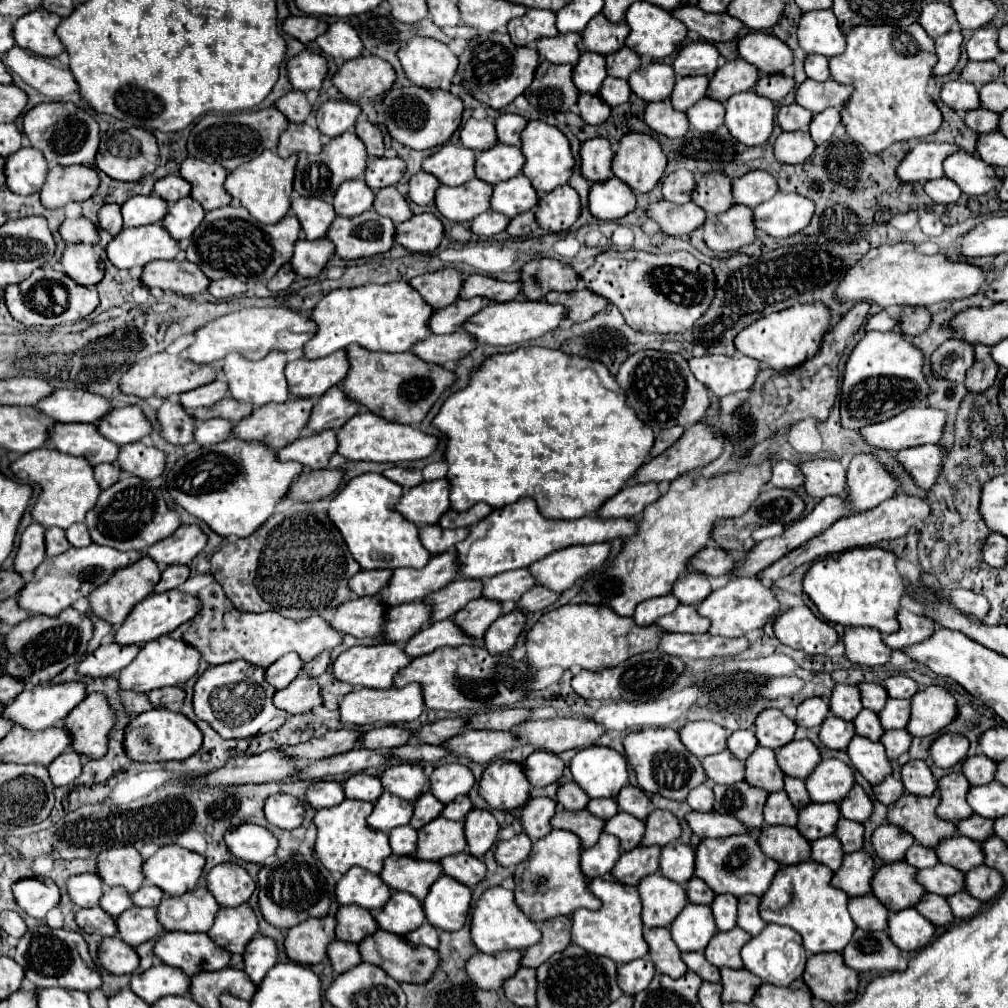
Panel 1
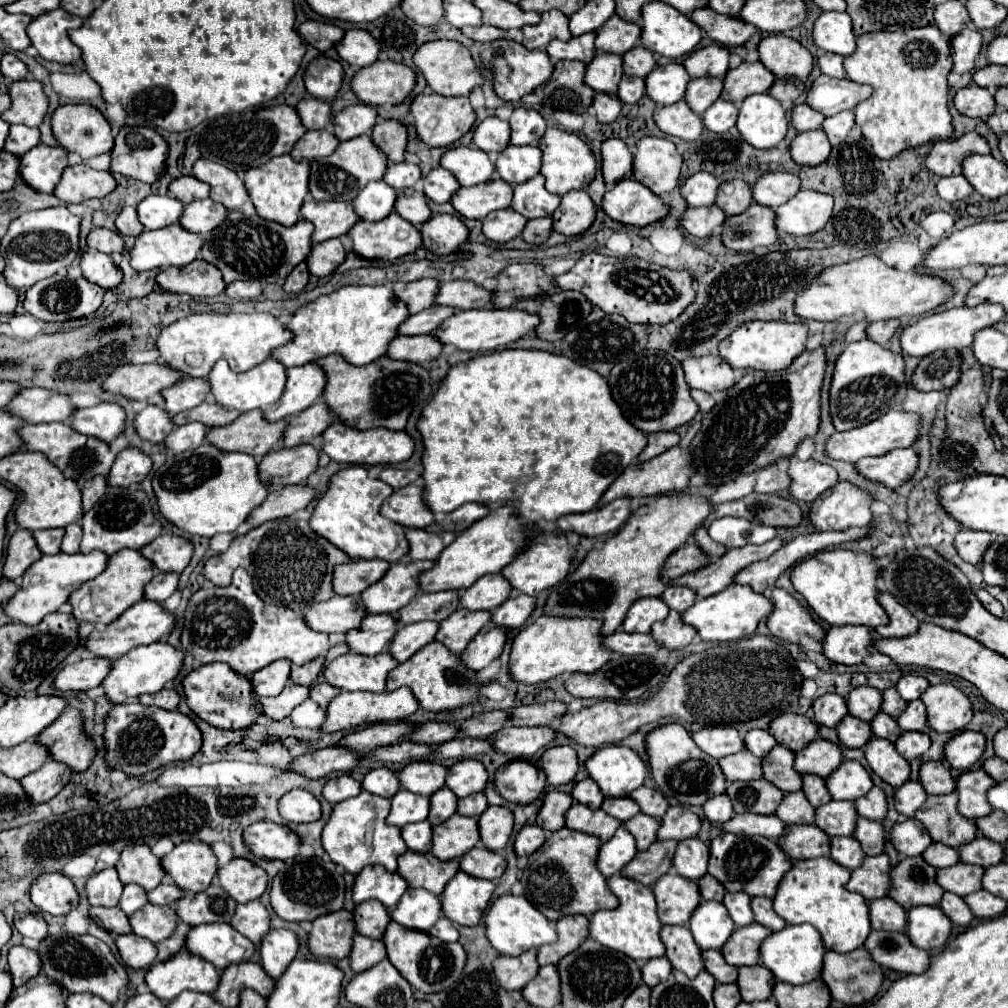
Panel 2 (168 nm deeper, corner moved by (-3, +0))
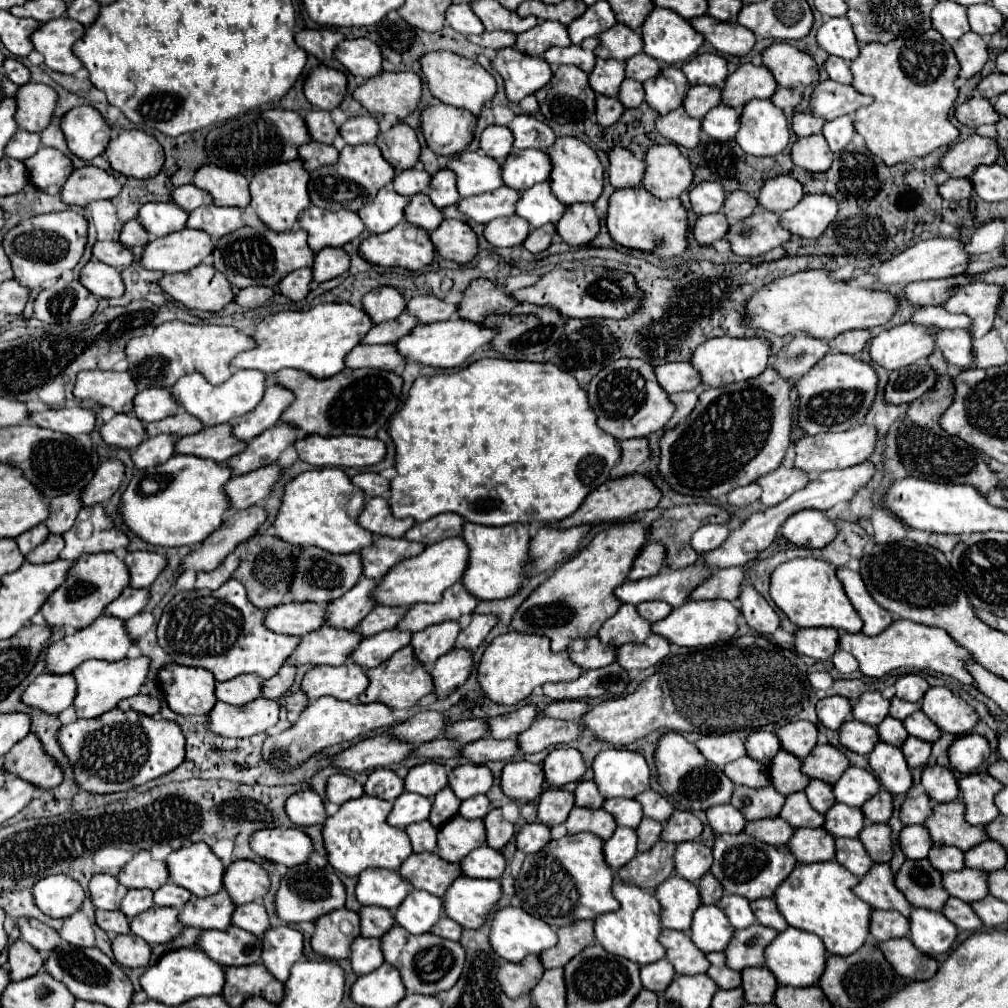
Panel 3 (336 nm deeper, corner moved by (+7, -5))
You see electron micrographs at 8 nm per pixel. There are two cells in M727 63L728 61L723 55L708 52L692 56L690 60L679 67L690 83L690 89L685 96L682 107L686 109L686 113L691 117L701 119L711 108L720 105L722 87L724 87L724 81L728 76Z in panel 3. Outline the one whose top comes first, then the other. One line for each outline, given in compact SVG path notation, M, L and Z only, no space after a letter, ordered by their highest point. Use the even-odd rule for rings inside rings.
M708 52L692 56L679 68L685 74L690 86L703 84L722 88L728 76L727 63L723 55Z
M692 85L682 107L695 119L701 119L711 108L720 105L722 88L709 85Z

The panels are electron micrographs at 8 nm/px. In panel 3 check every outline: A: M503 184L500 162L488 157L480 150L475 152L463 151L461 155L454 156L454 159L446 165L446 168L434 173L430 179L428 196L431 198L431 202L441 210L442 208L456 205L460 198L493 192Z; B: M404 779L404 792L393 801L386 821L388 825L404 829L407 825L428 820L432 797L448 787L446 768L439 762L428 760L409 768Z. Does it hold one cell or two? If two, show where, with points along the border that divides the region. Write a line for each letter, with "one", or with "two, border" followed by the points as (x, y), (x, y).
A: two, border (446, 168), (454, 173), (456, 188), (460, 197)
B: two, border (404, 792), (416, 792), (430, 799)

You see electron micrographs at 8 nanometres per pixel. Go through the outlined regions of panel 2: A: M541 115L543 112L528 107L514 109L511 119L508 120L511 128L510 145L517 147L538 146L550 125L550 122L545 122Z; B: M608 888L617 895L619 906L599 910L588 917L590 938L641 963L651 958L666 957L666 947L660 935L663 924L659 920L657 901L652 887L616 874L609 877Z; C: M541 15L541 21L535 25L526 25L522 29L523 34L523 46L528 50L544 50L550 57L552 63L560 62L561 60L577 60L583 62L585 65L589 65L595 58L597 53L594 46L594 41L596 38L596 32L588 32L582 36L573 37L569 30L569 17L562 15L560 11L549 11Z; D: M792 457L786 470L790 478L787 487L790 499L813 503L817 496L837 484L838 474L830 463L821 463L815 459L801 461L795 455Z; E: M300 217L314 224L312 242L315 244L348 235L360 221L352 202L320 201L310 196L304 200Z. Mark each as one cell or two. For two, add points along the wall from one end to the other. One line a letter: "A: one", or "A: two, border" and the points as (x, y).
A: one
B: one
C: two, border (574, 37), (567, 41), (554, 38), (545, 47), (546, 50)
D: one
E: one

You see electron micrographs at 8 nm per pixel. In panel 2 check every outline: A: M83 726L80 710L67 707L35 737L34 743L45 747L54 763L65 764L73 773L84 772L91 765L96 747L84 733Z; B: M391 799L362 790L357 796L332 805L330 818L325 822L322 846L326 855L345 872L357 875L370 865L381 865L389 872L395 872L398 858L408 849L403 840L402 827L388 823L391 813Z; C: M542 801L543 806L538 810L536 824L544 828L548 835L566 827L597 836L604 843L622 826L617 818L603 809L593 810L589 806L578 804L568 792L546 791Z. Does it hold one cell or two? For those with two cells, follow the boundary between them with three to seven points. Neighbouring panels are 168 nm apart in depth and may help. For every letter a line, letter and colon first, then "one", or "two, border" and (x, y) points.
A: one
B: one
C: two, border (574, 801), (564, 814), (564, 824), (566, 826)

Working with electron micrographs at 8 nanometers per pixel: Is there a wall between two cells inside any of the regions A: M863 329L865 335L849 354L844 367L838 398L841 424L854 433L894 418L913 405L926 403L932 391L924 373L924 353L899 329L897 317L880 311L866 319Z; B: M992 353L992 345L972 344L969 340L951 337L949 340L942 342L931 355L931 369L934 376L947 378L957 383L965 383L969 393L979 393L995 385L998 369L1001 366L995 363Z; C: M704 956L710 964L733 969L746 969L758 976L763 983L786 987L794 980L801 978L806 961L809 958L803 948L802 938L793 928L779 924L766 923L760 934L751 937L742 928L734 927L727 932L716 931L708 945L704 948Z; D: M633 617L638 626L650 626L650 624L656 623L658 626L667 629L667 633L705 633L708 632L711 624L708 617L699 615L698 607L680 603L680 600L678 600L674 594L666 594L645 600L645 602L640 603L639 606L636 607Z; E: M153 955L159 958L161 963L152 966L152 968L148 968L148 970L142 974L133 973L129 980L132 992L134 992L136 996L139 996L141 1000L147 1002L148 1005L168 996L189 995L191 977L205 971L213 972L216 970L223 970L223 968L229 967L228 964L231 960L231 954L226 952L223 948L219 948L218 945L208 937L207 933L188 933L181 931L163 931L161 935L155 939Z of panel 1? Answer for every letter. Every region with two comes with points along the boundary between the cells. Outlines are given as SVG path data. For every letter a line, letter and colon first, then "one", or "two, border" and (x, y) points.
A: two, border (898, 329), (893, 328), (884, 331), (872, 329), (864, 331)
B: two, border (975, 345), (974, 360), (965, 374), (965, 382)
C: two, border (751, 937), (740, 948), (739, 956), (743, 967)
D: two, border (681, 603), (668, 613), (655, 622)
E: two, border (160, 963), (179, 968), (190, 977)

